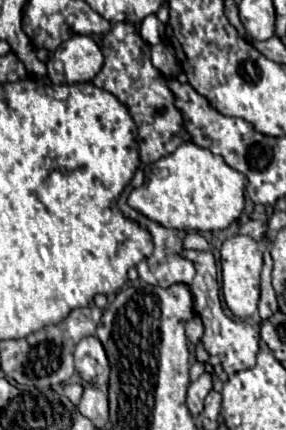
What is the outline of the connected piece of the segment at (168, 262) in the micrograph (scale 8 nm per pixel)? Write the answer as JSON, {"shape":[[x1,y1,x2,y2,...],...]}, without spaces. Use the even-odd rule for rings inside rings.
{"shape":[[138,170,136,176,132,178,132,182,128,184,128,188,124,190,122,198,118,200,120,210,122,210,128,218,132,218,132,220,136,220,138,224,142,224,144,228,148,228,150,234,152,234,152,240,154,240,154,252,152,252,152,256,146,258,146,260,142,260,142,262,136,266,136,270,138,270,140,278,142,278,146,284,154,284,154,286,160,286,160,288,168,288,170,284,192,284,192,278,194,278,194,266,192,266,192,262,188,262,188,260,184,260,184,258,180,256,180,250,182,250,182,238,184,238,186,232,184,232,184,230,174,230,174,228,164,228,162,224,158,224,158,222,146,218,146,216,140,214,138,210,134,210,130,204,126,204,128,194,130,194,134,188,140,188,142,184,144,184,144,172]]}

